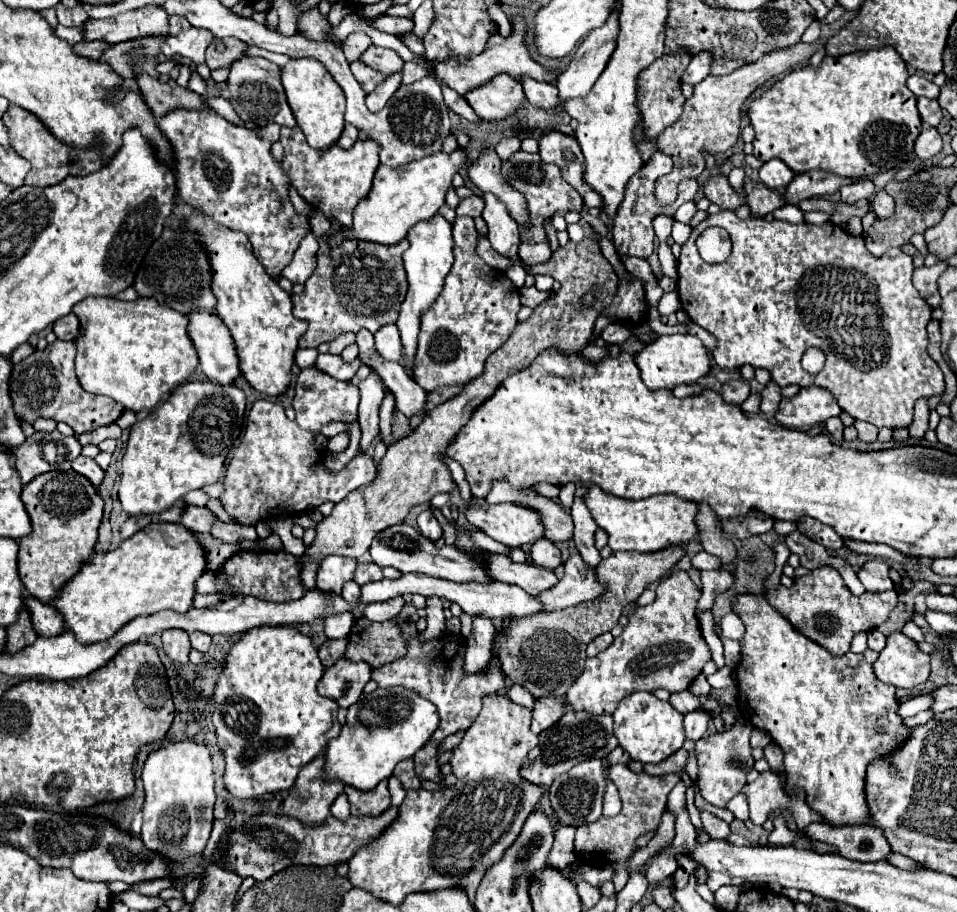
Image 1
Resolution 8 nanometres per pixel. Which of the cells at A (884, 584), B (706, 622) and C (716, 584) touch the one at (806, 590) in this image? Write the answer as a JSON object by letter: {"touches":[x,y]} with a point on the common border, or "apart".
{"A":{"touches":[879,592]},"B":"apart","C":"apart"}

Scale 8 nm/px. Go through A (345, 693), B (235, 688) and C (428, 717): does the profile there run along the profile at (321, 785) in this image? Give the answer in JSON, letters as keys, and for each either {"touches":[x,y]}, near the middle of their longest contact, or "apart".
{"A":"apart","B":{"touches":[300,769]},"C":{"touches":[328,779]}}

